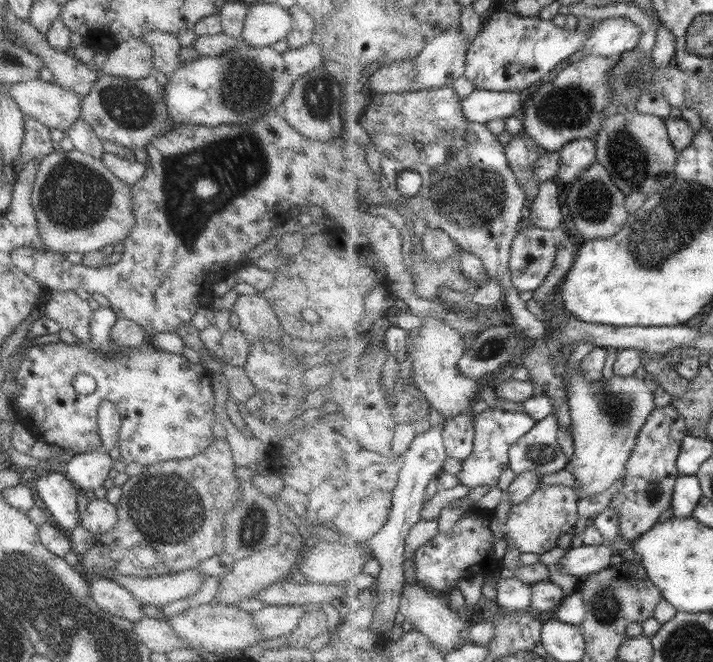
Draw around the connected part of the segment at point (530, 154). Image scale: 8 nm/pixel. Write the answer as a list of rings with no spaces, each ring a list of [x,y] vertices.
[[[523,131],[521,134],[513,137],[513,140],[506,145],[507,158],[510,162],[510,167],[514,170],[517,176],[519,185],[523,187],[527,196],[531,196],[529,202],[535,202],[539,195],[539,182],[535,180],[535,163],[539,160],[539,143],[535,141],[529,134]]]

